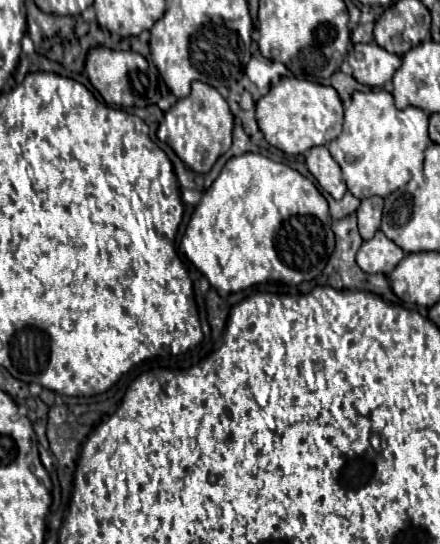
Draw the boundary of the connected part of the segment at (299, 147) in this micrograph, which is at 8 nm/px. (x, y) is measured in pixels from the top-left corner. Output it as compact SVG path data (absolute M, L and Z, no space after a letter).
M281 79L256 102L255 114L265 141L287 155L299 155L315 145L327 145L343 129L343 104L337 91L307 79Z

